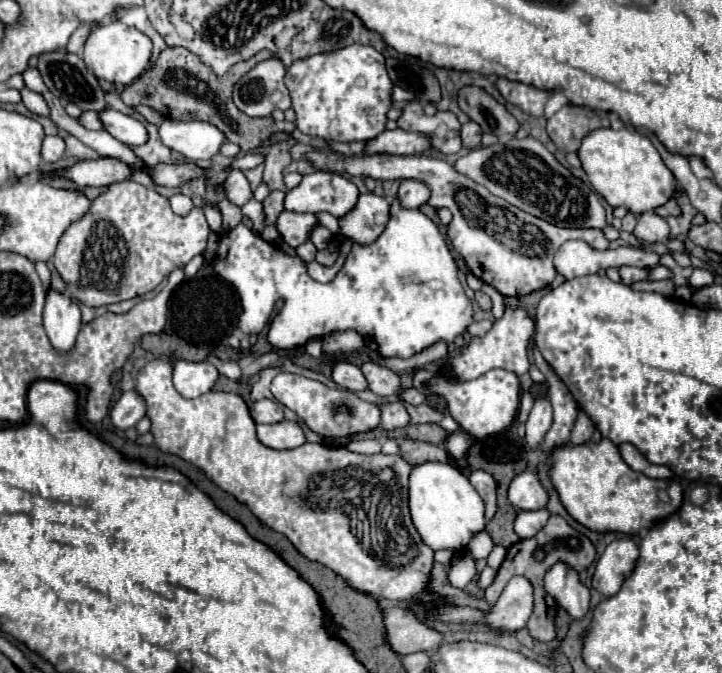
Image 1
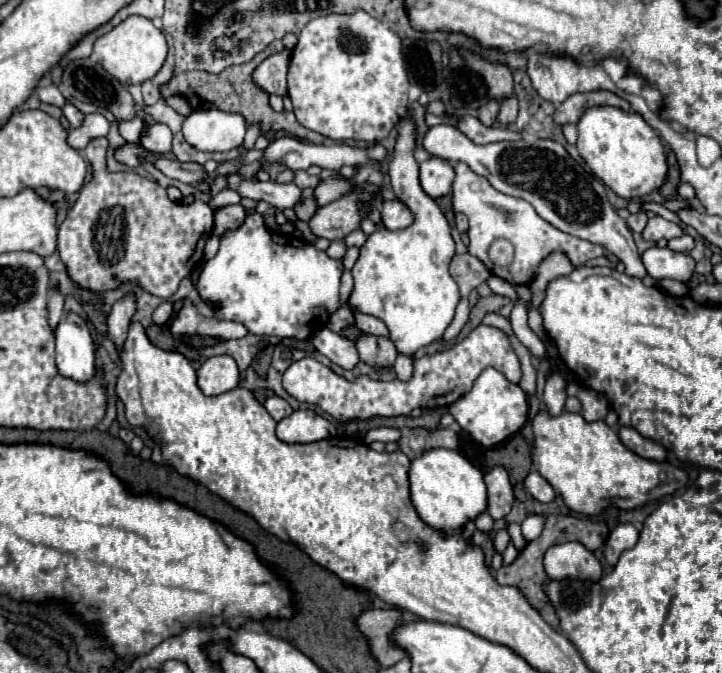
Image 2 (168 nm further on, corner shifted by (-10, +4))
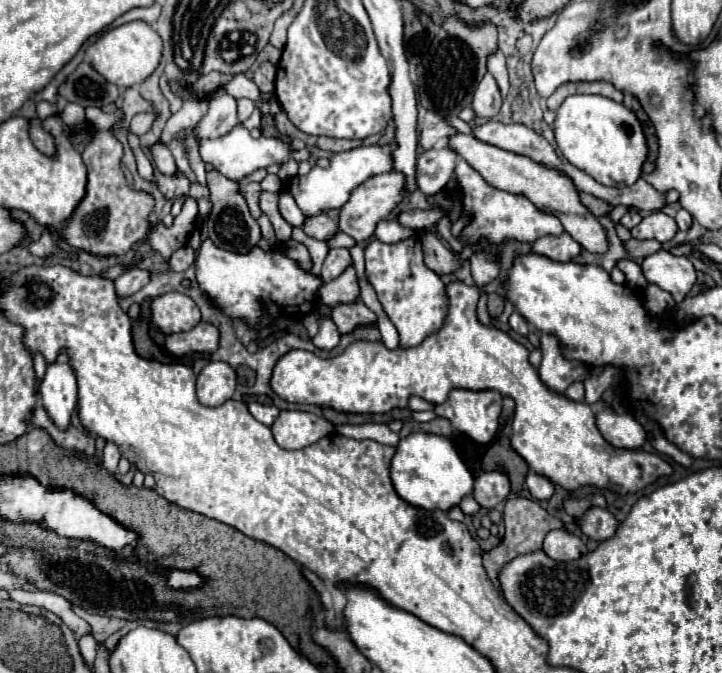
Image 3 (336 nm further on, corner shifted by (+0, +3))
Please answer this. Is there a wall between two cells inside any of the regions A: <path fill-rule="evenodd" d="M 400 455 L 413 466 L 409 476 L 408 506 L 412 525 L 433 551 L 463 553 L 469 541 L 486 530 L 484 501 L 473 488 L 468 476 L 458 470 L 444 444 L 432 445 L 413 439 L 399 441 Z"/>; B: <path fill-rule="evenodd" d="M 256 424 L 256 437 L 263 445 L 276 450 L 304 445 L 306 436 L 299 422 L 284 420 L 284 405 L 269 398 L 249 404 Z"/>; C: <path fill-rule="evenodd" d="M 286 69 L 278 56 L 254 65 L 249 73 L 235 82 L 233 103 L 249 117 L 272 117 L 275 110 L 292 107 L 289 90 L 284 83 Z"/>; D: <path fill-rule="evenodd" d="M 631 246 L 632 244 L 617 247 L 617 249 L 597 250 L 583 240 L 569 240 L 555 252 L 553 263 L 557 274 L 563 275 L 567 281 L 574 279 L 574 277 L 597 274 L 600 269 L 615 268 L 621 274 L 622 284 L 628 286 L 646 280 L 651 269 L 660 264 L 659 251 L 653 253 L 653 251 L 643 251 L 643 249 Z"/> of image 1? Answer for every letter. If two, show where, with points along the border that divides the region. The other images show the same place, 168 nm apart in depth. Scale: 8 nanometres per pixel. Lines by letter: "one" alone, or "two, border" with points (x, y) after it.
A: two, border (450, 461), (429, 460), (413, 467)
B: two, border (283, 420), (269, 423), (256, 424)
C: one
D: two, border (651, 268), (648, 266), (624, 265), (618, 269)

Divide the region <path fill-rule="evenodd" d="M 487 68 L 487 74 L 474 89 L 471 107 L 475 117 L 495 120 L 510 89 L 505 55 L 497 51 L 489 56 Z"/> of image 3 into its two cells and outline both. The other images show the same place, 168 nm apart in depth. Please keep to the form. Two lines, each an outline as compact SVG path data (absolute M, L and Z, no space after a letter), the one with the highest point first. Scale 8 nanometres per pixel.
M497 51L496 54L489 56L487 68L497 83L502 99L507 98L510 85L505 55L503 55L501 51Z
M489 71L474 89L471 107L475 117L495 120L502 107L502 96Z

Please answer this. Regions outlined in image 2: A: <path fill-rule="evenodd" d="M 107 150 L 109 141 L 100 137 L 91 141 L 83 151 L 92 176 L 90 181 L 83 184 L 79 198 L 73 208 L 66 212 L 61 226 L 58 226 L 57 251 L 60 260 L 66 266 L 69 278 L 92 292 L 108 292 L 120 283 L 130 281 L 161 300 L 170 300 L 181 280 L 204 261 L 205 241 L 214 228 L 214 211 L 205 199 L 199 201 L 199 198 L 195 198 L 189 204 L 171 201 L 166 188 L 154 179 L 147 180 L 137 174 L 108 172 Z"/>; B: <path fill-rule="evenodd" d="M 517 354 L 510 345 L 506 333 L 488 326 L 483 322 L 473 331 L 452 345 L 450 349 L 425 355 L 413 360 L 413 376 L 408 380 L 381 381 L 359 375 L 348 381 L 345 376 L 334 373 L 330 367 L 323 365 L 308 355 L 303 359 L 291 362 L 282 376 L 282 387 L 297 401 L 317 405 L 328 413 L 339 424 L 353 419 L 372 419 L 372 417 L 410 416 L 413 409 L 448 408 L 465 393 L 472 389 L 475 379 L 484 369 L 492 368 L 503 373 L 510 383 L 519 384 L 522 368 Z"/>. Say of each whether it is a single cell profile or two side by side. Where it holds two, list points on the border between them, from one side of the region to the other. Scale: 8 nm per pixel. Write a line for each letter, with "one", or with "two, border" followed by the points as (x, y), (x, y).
A: one
B: one

